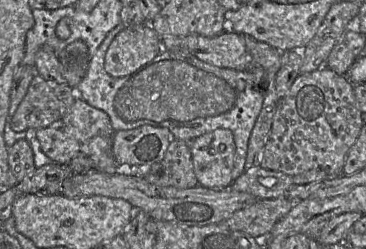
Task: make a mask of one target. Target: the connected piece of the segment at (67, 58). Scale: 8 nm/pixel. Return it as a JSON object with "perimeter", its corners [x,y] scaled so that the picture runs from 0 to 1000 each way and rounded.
{"perimeter":[[[208,161],[186,177],[156,229],[169,261],[180,337],[208,353],[235,301],[251,233],[238,181],[221,161]]]}

